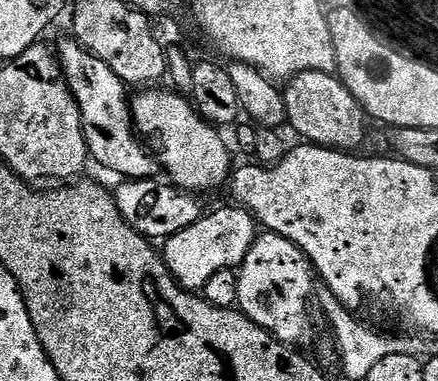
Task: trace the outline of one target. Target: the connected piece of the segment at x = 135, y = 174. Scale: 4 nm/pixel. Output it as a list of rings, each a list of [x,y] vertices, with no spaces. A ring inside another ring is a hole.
[[[67,38],[58,48],[58,63],[68,81],[68,89],[80,107],[88,155],[108,172],[117,172],[124,180],[150,180],[157,175],[158,160],[144,149],[145,141],[132,123],[130,96],[118,74],[94,54],[90,54],[75,38]]]

